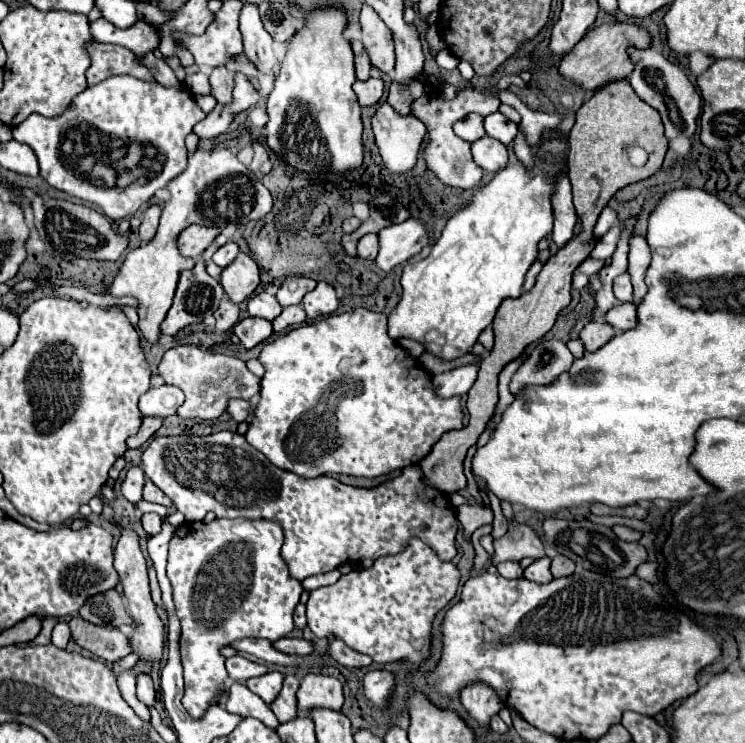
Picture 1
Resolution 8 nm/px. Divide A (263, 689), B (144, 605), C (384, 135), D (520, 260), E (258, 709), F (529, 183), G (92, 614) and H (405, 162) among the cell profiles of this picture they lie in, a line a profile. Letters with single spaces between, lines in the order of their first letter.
A
B
C H
D F
E
G

